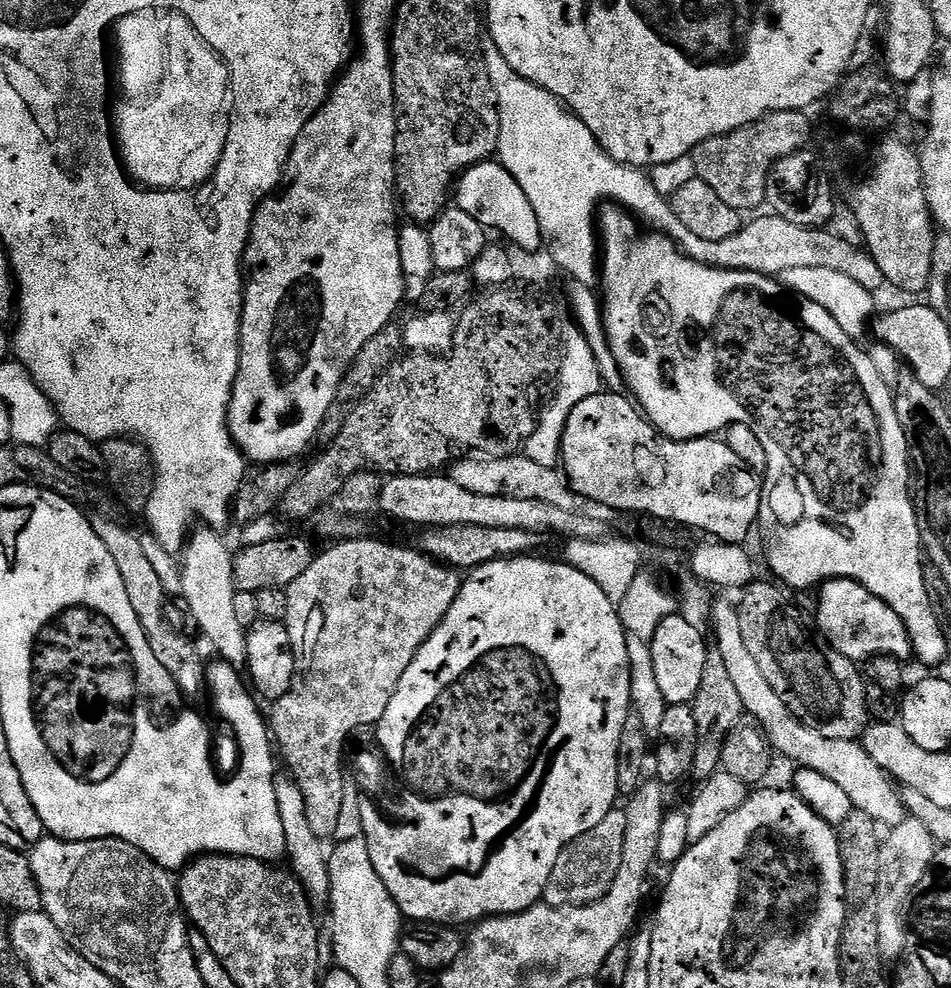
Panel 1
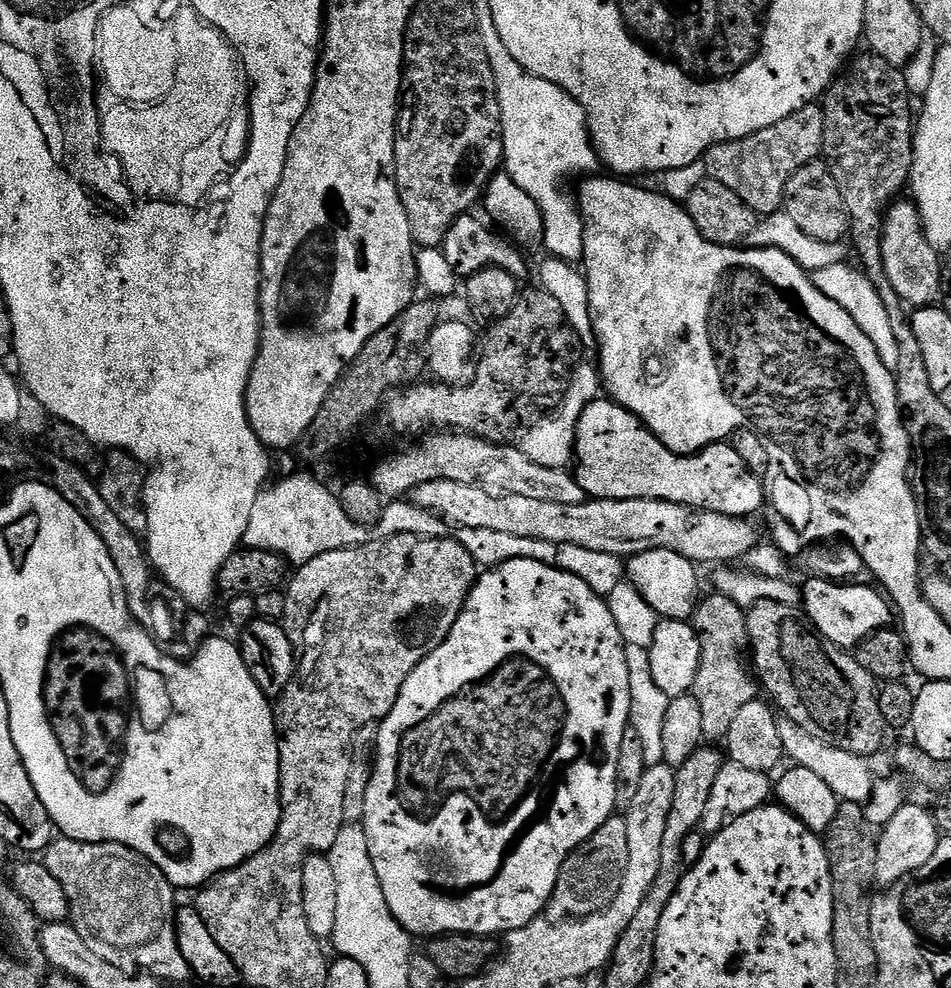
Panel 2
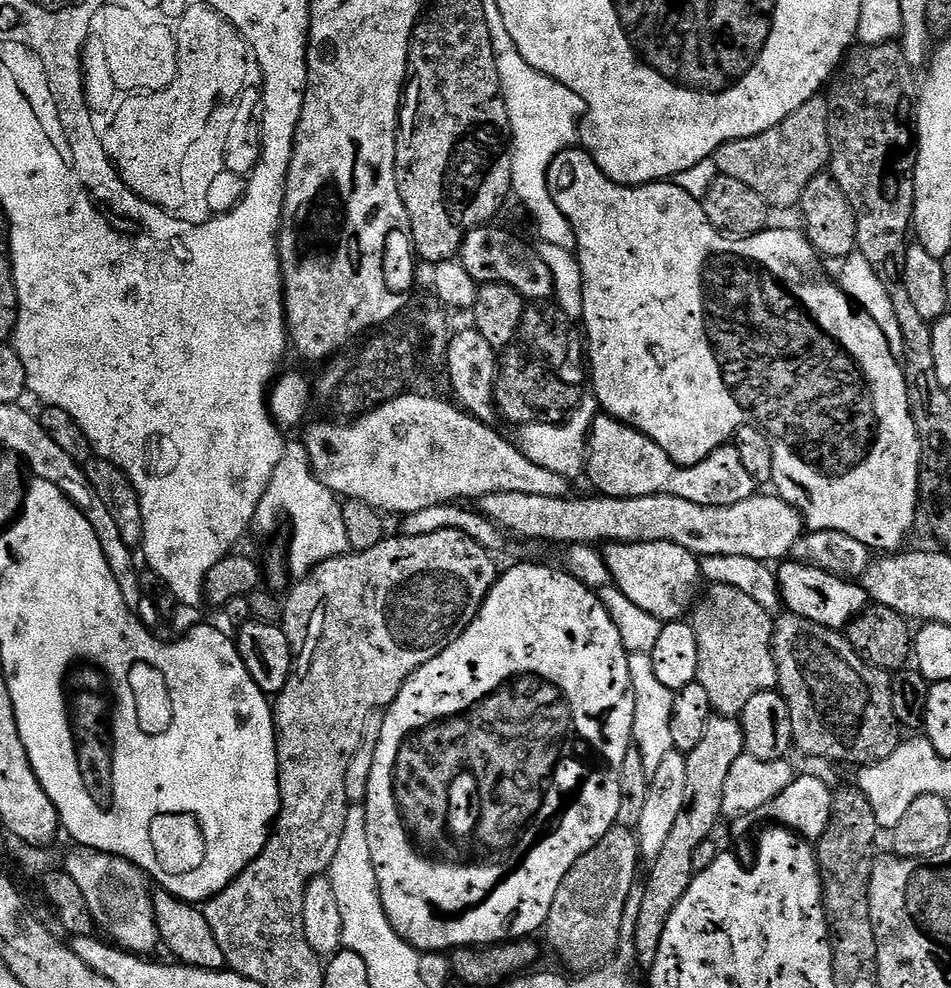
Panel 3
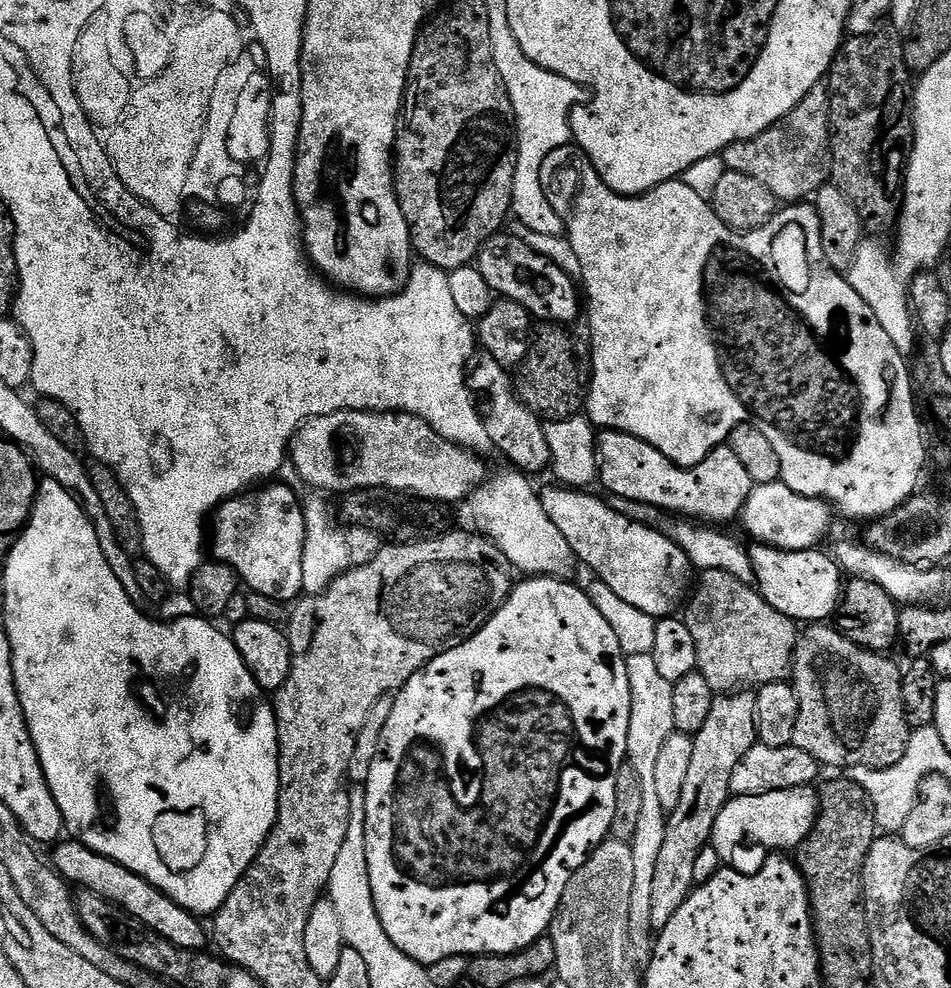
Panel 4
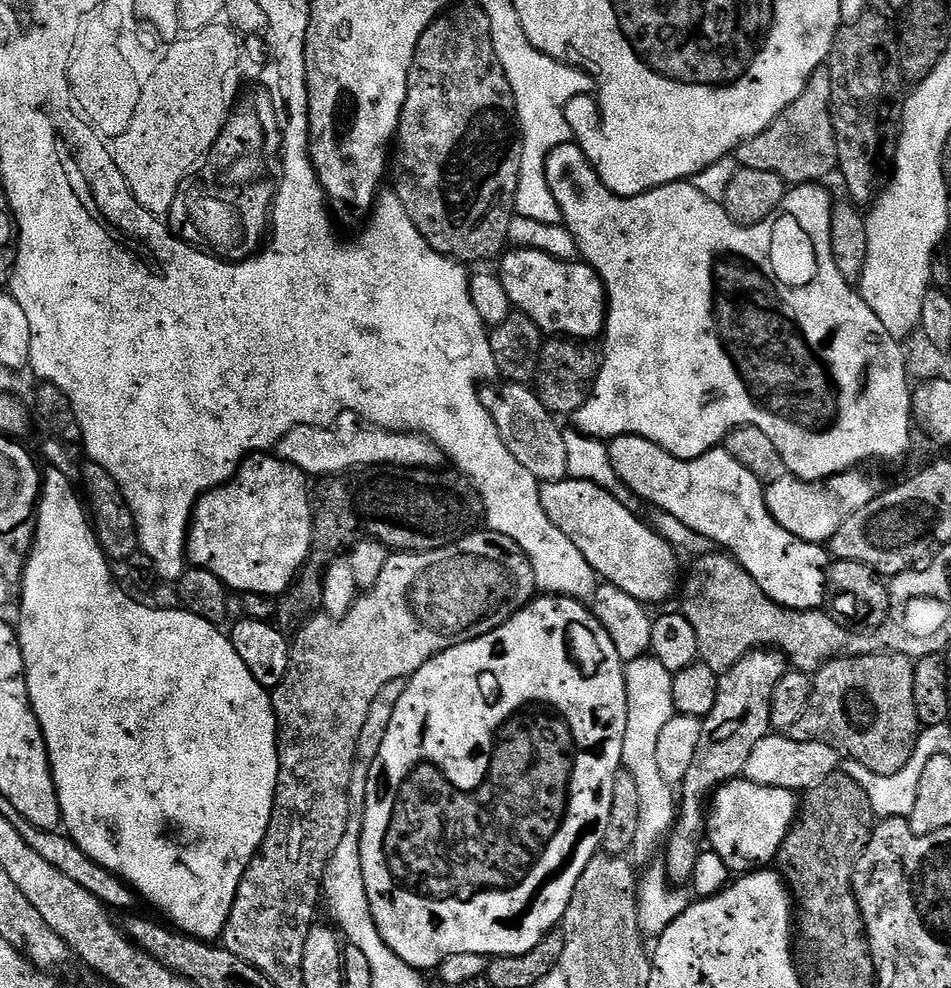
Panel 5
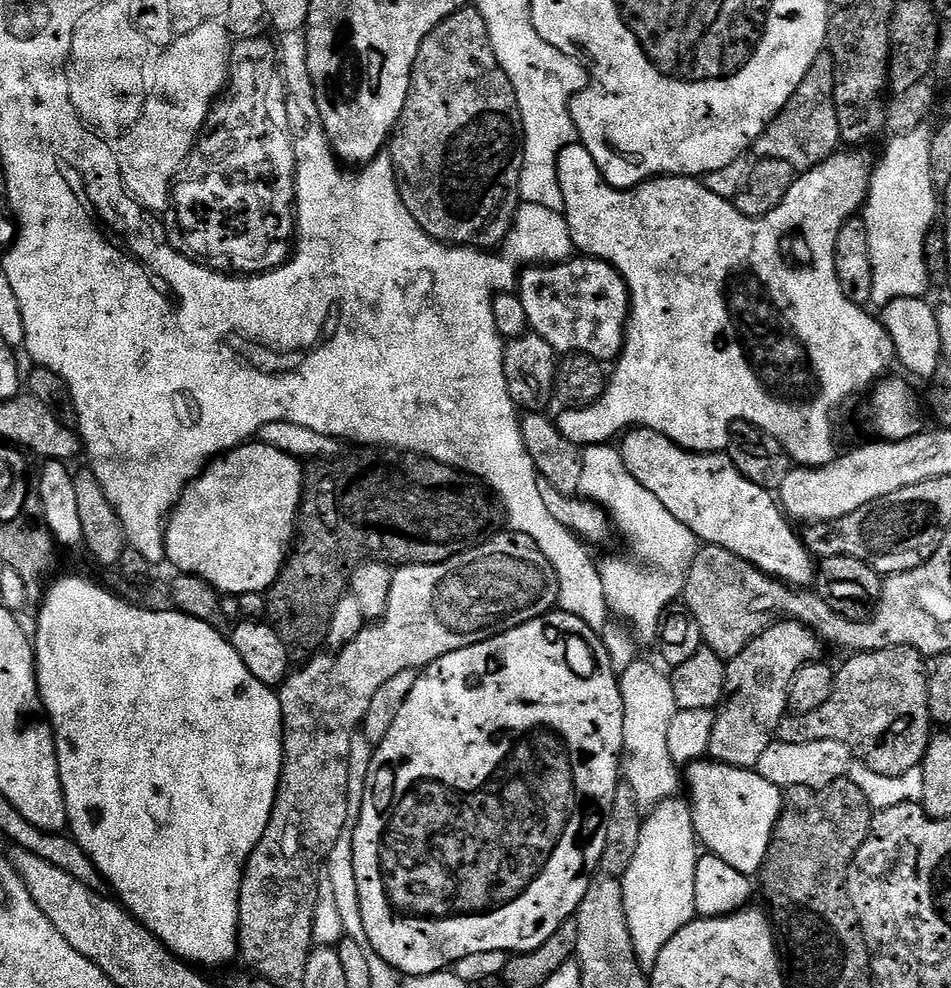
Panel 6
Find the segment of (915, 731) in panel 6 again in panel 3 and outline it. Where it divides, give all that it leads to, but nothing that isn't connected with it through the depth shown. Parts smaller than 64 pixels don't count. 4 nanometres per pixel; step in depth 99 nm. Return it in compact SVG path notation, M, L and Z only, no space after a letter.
M785 611L784 616L777 615L774 620L774 631L772 633L772 653L778 670L776 679L778 691L783 696L786 706L790 706L790 722L792 723L792 742L795 751L805 752L808 756L813 756L816 760L837 760L840 764L856 764L863 766L865 764L877 764L882 762L882 758L890 758L894 750L900 744L902 739L902 729L896 715L894 714L894 702L892 701L892 676L883 672L881 668L875 668L873 664L868 664L855 652L850 646L847 635L843 631L827 628L821 624L810 622L798 614Z

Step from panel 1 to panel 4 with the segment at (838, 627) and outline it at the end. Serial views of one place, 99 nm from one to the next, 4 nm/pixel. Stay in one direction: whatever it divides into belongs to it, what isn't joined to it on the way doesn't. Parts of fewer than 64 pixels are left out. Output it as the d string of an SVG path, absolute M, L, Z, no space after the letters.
M759 542L753 543L747 551L753 562L759 594L774 610L797 622L824 622L839 609L842 571L827 551L788 552L785 548L772 548Z

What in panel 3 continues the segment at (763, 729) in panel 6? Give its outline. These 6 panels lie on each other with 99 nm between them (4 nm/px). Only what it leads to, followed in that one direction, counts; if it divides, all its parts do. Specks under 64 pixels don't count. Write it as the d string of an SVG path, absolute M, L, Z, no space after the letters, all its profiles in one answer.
M713 715L706 722L706 734L702 734L702 742L687 753L686 762L686 798L682 801L682 814L674 822L674 830L666 837L662 845L662 854L651 861L648 880L644 884L645 894L640 907L637 933L634 935L636 964L650 970L654 966L654 958L658 958L658 946L662 946L662 930L666 930L666 922L670 922L670 914L674 914L674 906L682 902L682 894L690 890L690 882L696 875L694 868L694 850L698 844L713 835L716 823L722 820L722 790L726 786L726 777L730 775L730 766L745 755L744 731L739 719L730 716Z

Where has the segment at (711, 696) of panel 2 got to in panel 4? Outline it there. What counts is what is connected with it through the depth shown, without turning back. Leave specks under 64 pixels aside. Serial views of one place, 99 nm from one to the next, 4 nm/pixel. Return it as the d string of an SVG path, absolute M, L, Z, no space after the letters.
M710 569L699 573L700 585L687 601L682 619L694 638L694 650L698 650L696 671L710 682L713 694L732 694L761 684L778 684L792 675L792 655L796 649L797 621L774 610L766 598L762 598L753 585L740 582L738 578L722 570Z

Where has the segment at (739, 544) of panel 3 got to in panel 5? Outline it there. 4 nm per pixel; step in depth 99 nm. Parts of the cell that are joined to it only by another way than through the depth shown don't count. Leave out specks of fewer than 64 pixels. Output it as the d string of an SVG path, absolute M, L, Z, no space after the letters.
M853 470L843 472L838 476L831 476L829 480L817 480L815 482L798 480L795 476L786 474L782 478L778 478L778 482L767 485L764 493L766 506L778 522L778 526L790 530L790 534L794 534L806 542L823 545L825 542L831 541L832 535L840 529L842 522L846 522L846 518L850 518L850 514L858 514L858 510L862 510L862 506L866 506L872 500L874 489L872 489L871 482L862 473L863 471Z

